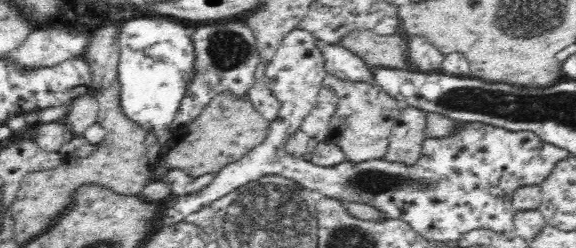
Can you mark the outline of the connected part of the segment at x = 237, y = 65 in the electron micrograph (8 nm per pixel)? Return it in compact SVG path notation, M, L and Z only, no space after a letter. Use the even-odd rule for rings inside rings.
M233 18L227 22L221 22L220 25L201 26L192 32L191 39L195 47L194 76L192 82L187 85L187 92L181 100L179 112L170 124L170 130L173 131L191 124L219 92L233 92L235 96L246 96L255 84L257 64L261 61L256 50L255 35L242 19Z

